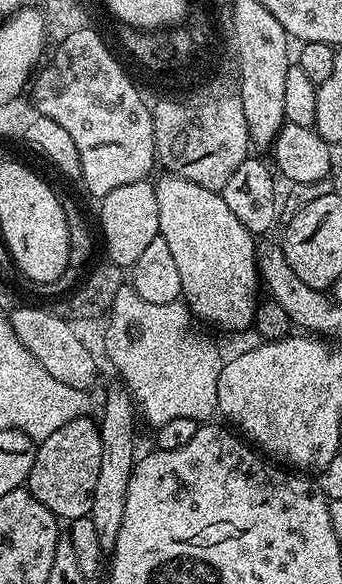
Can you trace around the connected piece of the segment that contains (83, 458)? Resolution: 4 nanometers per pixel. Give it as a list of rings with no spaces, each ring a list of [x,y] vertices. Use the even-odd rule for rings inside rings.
[[[89,415],[78,416],[72,422],[60,426],[56,434],[48,434],[48,438],[41,440],[24,485],[36,502],[44,502],[44,506],[48,506],[48,510],[52,510],[52,514],[62,522],[89,516],[92,510],[96,478],[100,471],[101,430],[90,419]]]

